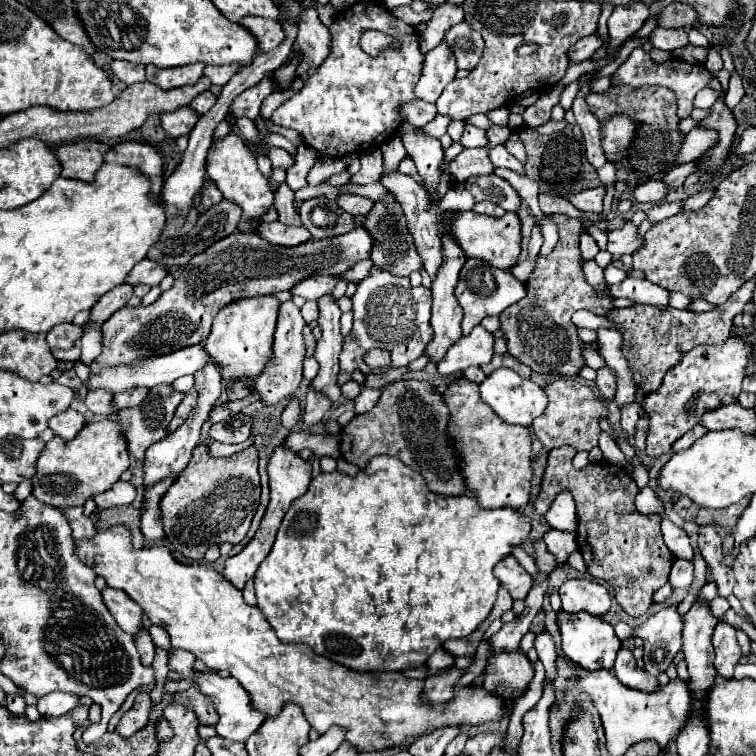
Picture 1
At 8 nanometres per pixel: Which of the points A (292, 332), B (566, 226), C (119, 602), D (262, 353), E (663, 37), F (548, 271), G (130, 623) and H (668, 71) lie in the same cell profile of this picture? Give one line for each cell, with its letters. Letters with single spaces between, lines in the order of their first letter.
A
B F
C G
D
E
H

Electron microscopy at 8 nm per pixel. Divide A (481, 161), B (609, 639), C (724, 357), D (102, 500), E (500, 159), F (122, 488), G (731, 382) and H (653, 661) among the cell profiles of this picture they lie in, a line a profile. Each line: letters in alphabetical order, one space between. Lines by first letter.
A
B
C G
D F
E
H

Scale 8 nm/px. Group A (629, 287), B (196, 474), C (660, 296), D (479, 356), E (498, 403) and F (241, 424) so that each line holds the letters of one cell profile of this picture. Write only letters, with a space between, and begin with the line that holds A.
A C
B
D
E
F

